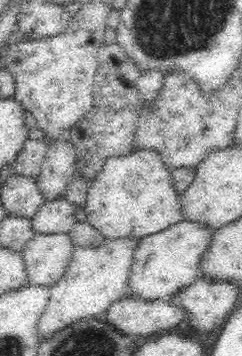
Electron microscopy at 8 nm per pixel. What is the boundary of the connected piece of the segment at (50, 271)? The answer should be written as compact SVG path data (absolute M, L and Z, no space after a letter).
M35 234L20 253L27 285L54 286L64 274L73 250L67 234Z

